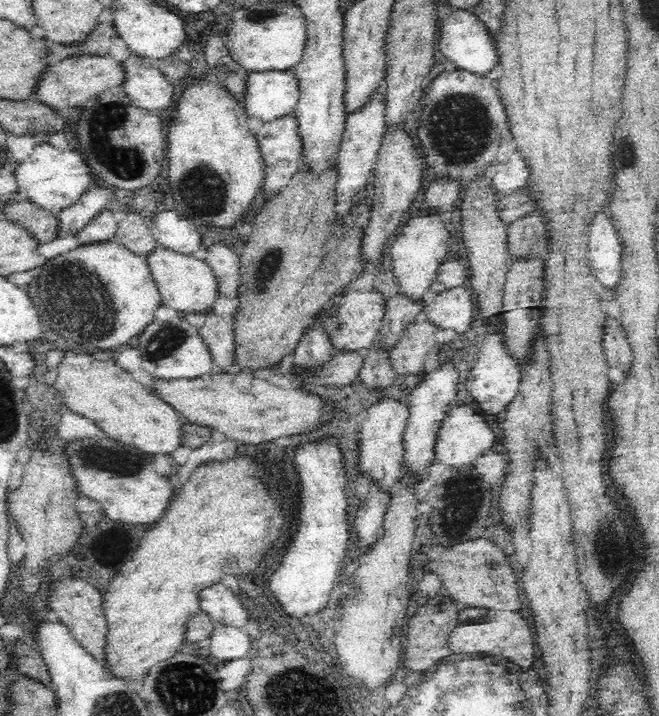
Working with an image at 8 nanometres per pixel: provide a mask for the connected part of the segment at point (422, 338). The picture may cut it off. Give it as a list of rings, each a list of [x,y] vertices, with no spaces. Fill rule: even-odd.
[[[426,318],[420,321],[414,320],[406,326],[398,342],[390,350],[390,358],[396,374],[405,377],[422,372],[427,352],[439,347],[434,337],[438,329]]]

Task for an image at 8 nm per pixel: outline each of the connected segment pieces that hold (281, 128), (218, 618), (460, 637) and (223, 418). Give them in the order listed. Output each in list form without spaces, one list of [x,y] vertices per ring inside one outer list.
[[[294,110],[290,114],[286,114],[286,116],[280,116],[280,118],[265,122],[257,132],[256,137],[265,163],[265,178],[262,189],[267,200],[268,197],[274,195],[277,191],[284,189],[292,179],[292,176],[295,176],[294,172],[301,168],[304,145]]]
[[[216,583],[200,592],[200,606],[216,624],[240,628],[252,618],[241,598],[240,593]]]
[[[488,609],[485,620],[472,623],[460,623],[449,636],[448,644],[452,657],[465,654],[482,654],[486,657],[503,657],[514,662],[518,668],[532,674],[532,664],[536,658],[534,652],[535,635],[530,630],[526,618],[517,610],[500,611]]]
[[[210,372],[194,379],[155,379],[152,389],[187,422],[209,426],[212,430],[246,445],[316,430],[334,418],[332,406],[336,406],[336,400],[332,402],[330,398],[318,396],[316,392],[288,386],[277,388],[262,378],[254,378],[243,372]]]

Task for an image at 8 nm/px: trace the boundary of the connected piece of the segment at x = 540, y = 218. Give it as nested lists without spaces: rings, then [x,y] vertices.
[[[537,208],[527,216],[507,226],[510,260],[532,257],[535,253],[546,256],[550,241],[546,237],[546,215]]]

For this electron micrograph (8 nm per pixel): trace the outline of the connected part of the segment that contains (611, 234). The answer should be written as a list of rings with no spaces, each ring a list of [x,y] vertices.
[[[602,212],[594,216],[590,224],[588,247],[590,273],[601,288],[616,288],[623,275],[624,246],[610,214]]]

